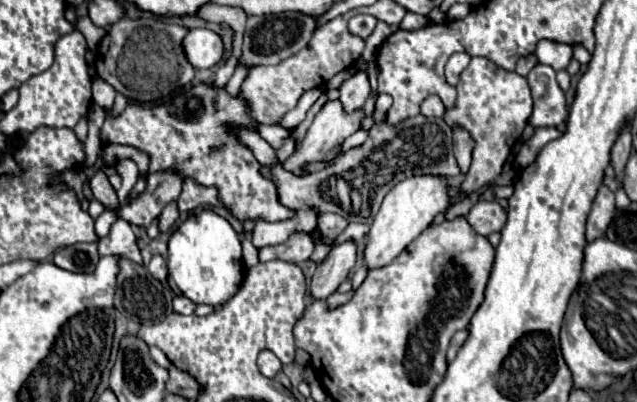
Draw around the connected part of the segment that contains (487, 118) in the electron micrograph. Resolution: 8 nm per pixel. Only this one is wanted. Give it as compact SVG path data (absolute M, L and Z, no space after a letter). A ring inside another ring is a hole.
M485 57L471 59L457 83L457 103L453 109L445 111L445 121L449 125L459 123L471 133L471 137L475 137L473 163L465 175L465 181L461 183L463 195L473 195L501 175L503 163L509 157L513 143L519 139L523 127L529 121L531 105L531 91L525 77L499 69L499 65L487 61Z

